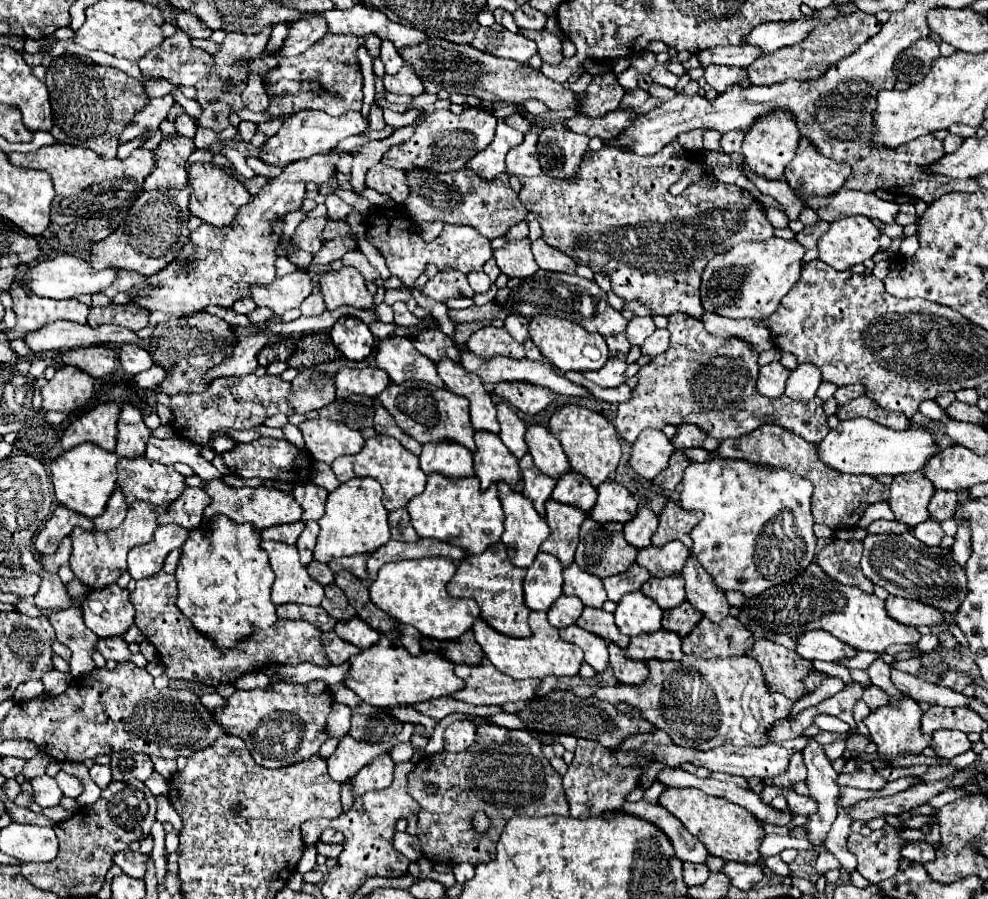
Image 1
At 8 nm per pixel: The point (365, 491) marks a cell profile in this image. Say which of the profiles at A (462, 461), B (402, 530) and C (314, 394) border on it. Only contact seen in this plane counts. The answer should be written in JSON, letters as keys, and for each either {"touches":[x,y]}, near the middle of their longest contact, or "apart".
{"A":"apart","B":{"touches":[388,526]},"C":"apart"}

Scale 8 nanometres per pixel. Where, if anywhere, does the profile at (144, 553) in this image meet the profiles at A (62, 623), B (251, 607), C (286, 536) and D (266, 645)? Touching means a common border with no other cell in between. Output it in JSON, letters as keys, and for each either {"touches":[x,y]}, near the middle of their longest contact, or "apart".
{"A":"apart","B":{"touches":[185,540]},"C":"apart","D":{"touches":[149,576]}}

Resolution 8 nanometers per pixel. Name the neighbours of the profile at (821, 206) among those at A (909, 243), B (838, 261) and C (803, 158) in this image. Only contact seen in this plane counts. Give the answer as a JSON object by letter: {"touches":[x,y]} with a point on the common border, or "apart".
{"A":"apart","B":{"touches":[851,215]},"C":{"touches":[822,196]}}

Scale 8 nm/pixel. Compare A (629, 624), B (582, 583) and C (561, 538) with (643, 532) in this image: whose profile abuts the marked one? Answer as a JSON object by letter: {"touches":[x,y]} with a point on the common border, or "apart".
{"A":"apart","B":"apart","C":"apart"}

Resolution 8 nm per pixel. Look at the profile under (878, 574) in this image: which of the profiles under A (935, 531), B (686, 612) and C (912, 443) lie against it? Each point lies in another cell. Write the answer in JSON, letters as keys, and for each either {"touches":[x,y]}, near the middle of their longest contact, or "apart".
{"A":{"touches":[921,541]},"B":"apart","C":"apart"}

